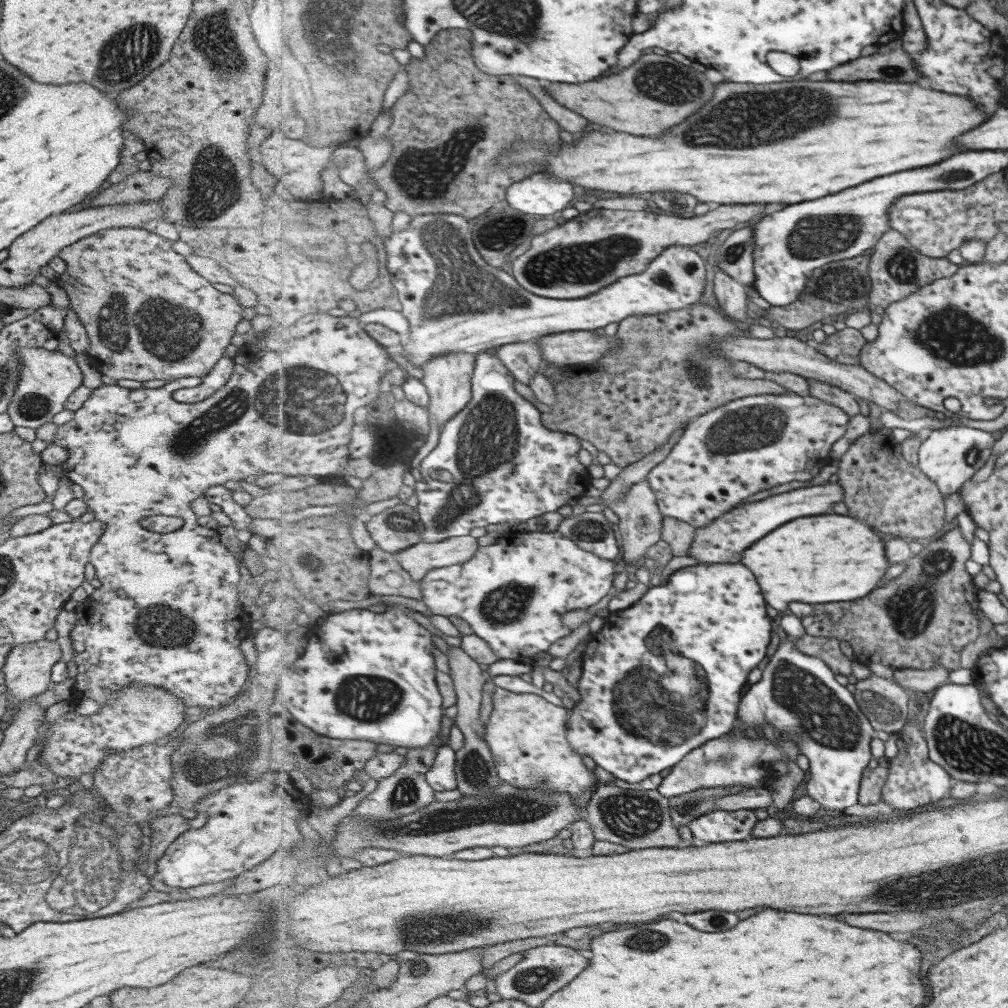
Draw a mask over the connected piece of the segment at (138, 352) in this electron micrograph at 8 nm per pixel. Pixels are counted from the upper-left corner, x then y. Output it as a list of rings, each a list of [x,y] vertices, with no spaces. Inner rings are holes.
[[[112,228],[82,238],[74,245],[66,246],[57,255],[67,264],[57,283],[66,291],[69,306],[84,325],[90,341],[90,363],[102,375],[114,380],[128,379],[138,382],[202,378],[212,371],[230,346],[236,325],[242,320],[244,306],[233,295],[218,292],[212,284],[193,272],[185,257],[174,252],[171,243],[147,229]],[[90,260],[100,266],[106,288],[90,288]]]

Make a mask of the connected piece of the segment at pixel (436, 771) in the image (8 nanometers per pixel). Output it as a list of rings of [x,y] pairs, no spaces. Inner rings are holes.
[[[450,740],[438,749],[436,763],[432,771],[428,773],[430,784],[438,792],[448,792],[459,788],[459,779],[457,774],[457,751],[450,746]]]

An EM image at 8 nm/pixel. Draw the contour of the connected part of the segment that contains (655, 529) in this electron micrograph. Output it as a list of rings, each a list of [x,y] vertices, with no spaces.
[[[646,480],[635,484],[623,499],[606,502],[606,506],[611,508],[619,518],[620,523],[618,526],[624,540],[625,562],[638,567],[641,563],[648,563],[647,554],[650,546],[656,546],[660,540],[663,540],[664,520],[666,518],[662,514],[656,491],[651,487],[651,482]]]

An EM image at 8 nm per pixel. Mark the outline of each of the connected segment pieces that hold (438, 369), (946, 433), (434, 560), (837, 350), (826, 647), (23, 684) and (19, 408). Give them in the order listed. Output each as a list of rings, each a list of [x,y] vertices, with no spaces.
[[[472,353],[443,354],[431,359],[422,368],[425,372],[423,381],[428,385],[431,394],[431,418],[438,421],[439,427],[460,414],[472,402],[474,374],[477,373],[478,356]]]
[[[958,426],[936,429],[932,431],[921,448],[919,466],[938,483],[938,486],[941,486],[942,494],[950,496],[960,491],[960,486],[964,485],[972,474],[976,474],[976,470],[984,466],[984,462],[992,454],[994,442],[996,438],[992,436],[992,432],[974,427]]]
[[[468,535],[447,538],[446,540],[437,543],[418,543],[396,555],[402,563],[402,566],[404,566],[408,572],[412,573],[412,578],[416,581],[422,581],[426,578],[426,575],[430,574],[433,570],[468,562],[480,550],[480,547],[478,538],[476,538],[476,536]]]
[[[848,327],[828,336],[825,343],[810,340],[810,346],[841,364],[862,365],[862,354],[869,343],[862,330]]]
[[[803,636],[797,640],[798,646],[806,654],[824,659],[838,674],[852,676],[854,674],[854,661],[842,652],[842,644],[838,638]]]
[[[42,638],[36,642],[27,642],[13,647],[1,668],[4,672],[5,686],[9,696],[19,702],[44,693],[53,684],[51,670],[60,660],[63,660],[62,648],[57,641],[48,641],[48,639]]]
[[[30,347],[17,352],[20,357],[20,380],[7,406],[7,413],[14,426],[37,429],[52,421],[53,416],[65,409],[64,405],[69,400],[69,396],[82,385],[82,371],[76,361],[59,351]]]

